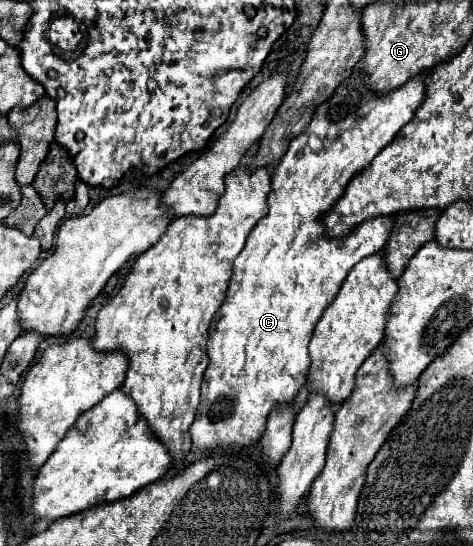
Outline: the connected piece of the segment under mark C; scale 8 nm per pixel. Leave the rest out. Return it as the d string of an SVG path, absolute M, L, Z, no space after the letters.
M355 70L347 84L339 84L335 94L315 108L315 114L305 130L307 136L319 136L323 148L319 152L313 152L307 144L301 144L301 136L295 136L289 142L289 148L271 178L273 192L267 200L269 212L251 230L243 252L235 258L225 302L213 316L209 328L209 366L201 386L201 402L197 408L197 416L189 430L197 448L211 452L217 448L249 446L251 442L257 442L265 430L265 420L271 408L277 404L293 402L297 390L305 384L307 370L311 364L307 346L313 336L315 324L319 322L323 310L337 296L349 270L359 260L379 252L389 238L391 226L395 224L395 216L377 216L355 226L347 236L329 238L325 234L325 224L321 218L345 194L345 188L355 178L355 174L365 170L373 162L373 158L389 142L393 142L397 132L407 122L411 122L417 106L425 100L427 76L429 72L421 72L397 90L389 94L377 94L367 86L367 76L361 70Z

